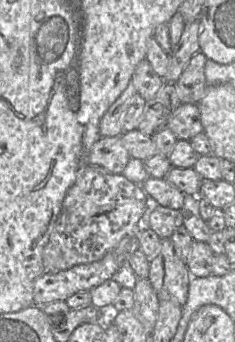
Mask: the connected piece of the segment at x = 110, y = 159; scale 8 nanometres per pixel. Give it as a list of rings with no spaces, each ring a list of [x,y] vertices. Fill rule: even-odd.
[[[121,136],[100,137],[88,154],[88,164],[103,167],[110,173],[122,174],[130,158]]]

